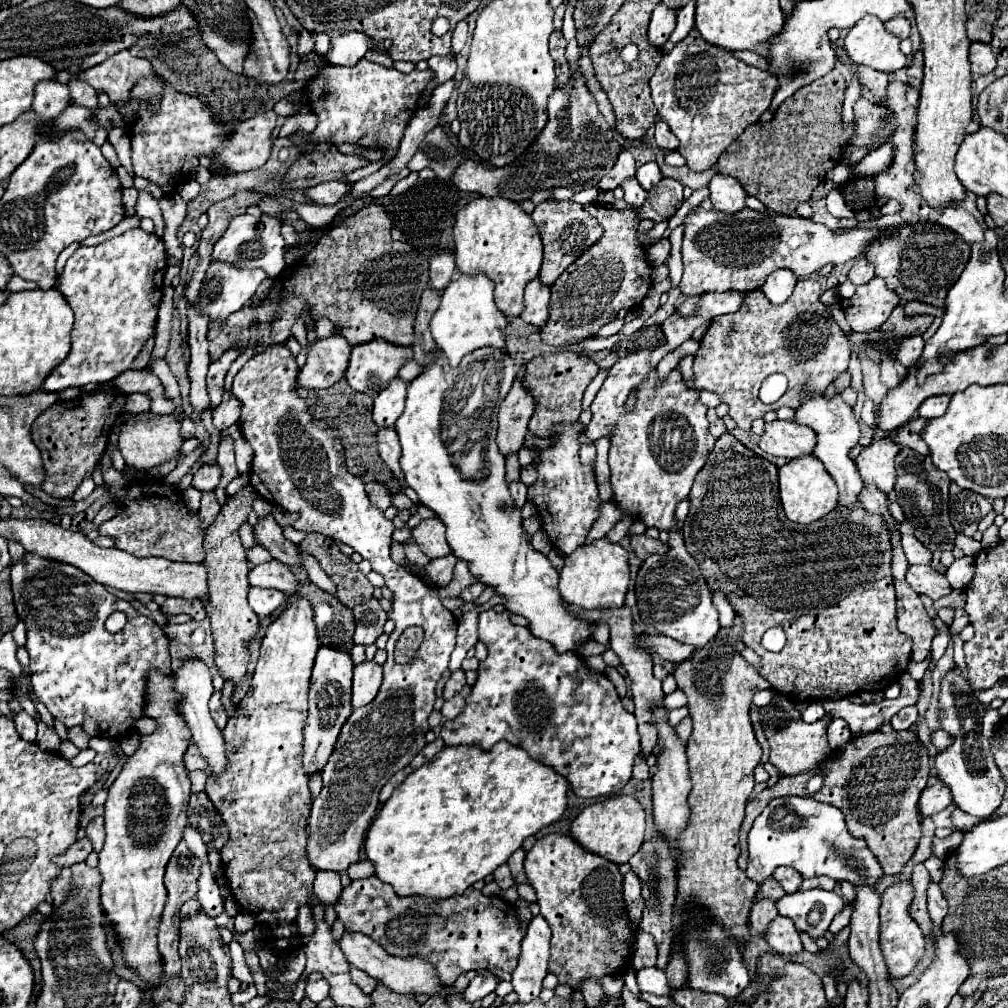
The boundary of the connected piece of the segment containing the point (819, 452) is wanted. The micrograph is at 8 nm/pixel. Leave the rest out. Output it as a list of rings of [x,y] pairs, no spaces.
[[[836,394],[834,398],[824,398],[824,396],[818,396],[818,398],[810,398],[804,402],[802,408],[796,410],[796,416],[794,416],[794,422],[796,424],[804,424],[804,426],[810,426],[816,434],[818,434],[818,444],[814,448],[814,456],[818,460],[822,460],[822,464],[826,466],[828,474],[834,478],[838,490],[840,490],[840,496],[838,496],[838,506],[840,508],[848,508],[848,506],[856,506],[858,500],[860,500],[860,492],[862,492],[862,478],[856,470],[856,464],[854,460],[848,456],[850,448],[854,448],[858,444],[858,438],[860,438],[860,426],[858,426],[858,420],[854,418],[854,412],[852,412],[852,406],[848,406],[840,394]]]

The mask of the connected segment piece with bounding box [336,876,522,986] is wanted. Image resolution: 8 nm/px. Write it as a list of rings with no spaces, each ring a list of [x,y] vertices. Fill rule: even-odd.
[[[378,876],[364,880],[352,880],[336,902],[336,914],[344,922],[346,932],[364,932],[372,936],[392,956],[420,956],[428,960],[438,976],[440,984],[452,986],[462,972],[500,968],[512,972],[520,956],[522,934],[518,930],[518,918],[512,904],[500,896],[484,896],[480,890],[468,888],[462,896],[448,900],[428,900],[422,896],[396,896],[396,892],[384,884]],[[420,910],[456,910],[450,916],[420,914]]]

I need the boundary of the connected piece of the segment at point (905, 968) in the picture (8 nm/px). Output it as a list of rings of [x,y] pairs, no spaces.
[[[900,880],[892,886],[888,886],[882,894],[882,906],[880,906],[880,948],[882,956],[888,966],[890,980],[902,980],[918,966],[920,958],[924,956],[926,940],[918,926],[918,922],[910,916],[910,906],[914,898],[914,886],[912,880]]]

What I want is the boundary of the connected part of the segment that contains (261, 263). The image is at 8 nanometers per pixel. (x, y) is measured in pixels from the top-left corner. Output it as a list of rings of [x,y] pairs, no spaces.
[[[250,214],[236,216],[222,238],[214,244],[212,260],[222,260],[226,264],[236,264],[236,268],[262,268],[268,276],[278,276],[284,270],[286,242],[280,236],[280,220],[262,214],[254,218]]]

